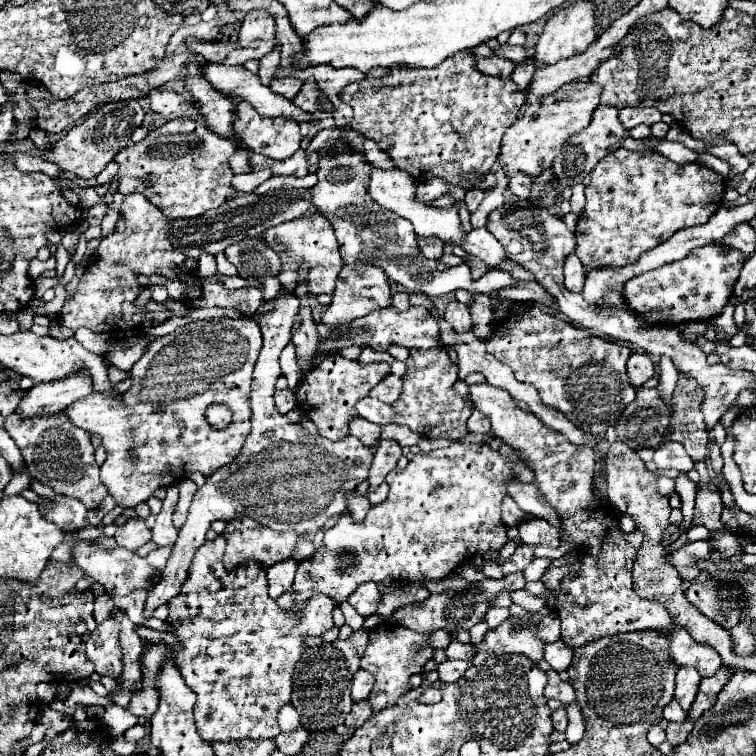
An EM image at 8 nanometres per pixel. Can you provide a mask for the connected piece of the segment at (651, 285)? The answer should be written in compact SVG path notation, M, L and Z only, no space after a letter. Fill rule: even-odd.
M704 245L692 249L684 259L652 269L644 275L630 279L624 285L624 299L638 317L650 325L676 327L686 321L708 321L722 313L724 305L732 297L734 283L748 257L738 249L726 245Z

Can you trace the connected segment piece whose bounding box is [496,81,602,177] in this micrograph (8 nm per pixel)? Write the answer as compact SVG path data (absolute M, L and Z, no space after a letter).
M572 81L562 85L552 95L534 99L524 117L516 119L516 123L510 125L502 137L496 163L506 173L506 177L512 177L516 173L538 177L538 173L550 169L554 157L560 153L568 137L576 131L586 129L590 123L594 109L600 105L600 93L602 89L590 81Z

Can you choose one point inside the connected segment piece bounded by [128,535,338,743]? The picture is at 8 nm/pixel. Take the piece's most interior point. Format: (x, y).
(239, 648)

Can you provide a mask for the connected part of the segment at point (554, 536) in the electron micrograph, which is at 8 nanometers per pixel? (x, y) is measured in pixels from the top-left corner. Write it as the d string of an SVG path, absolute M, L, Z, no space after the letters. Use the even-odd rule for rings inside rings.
M528 519L522 521L518 527L522 543L526 545L548 545L548 547L558 547L560 545L560 533L554 525L542 521L542 519Z

